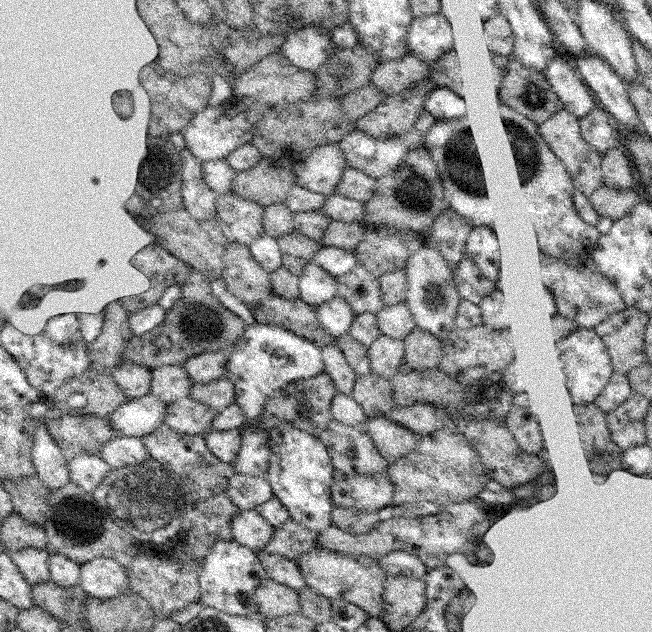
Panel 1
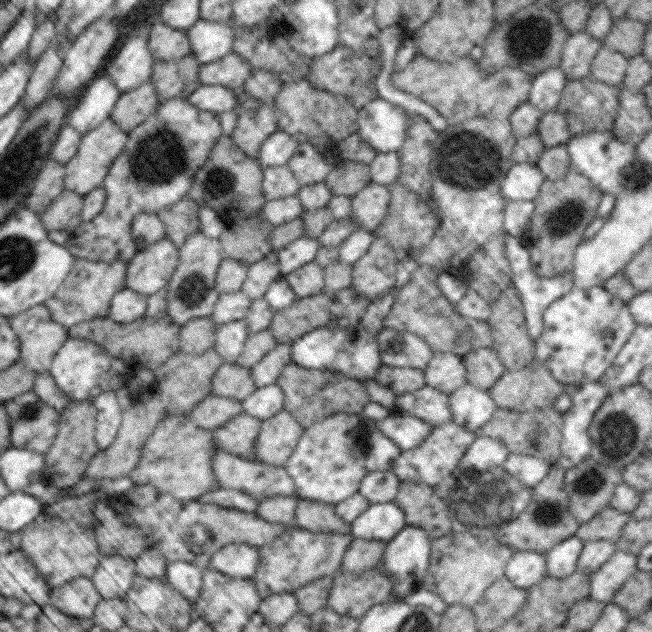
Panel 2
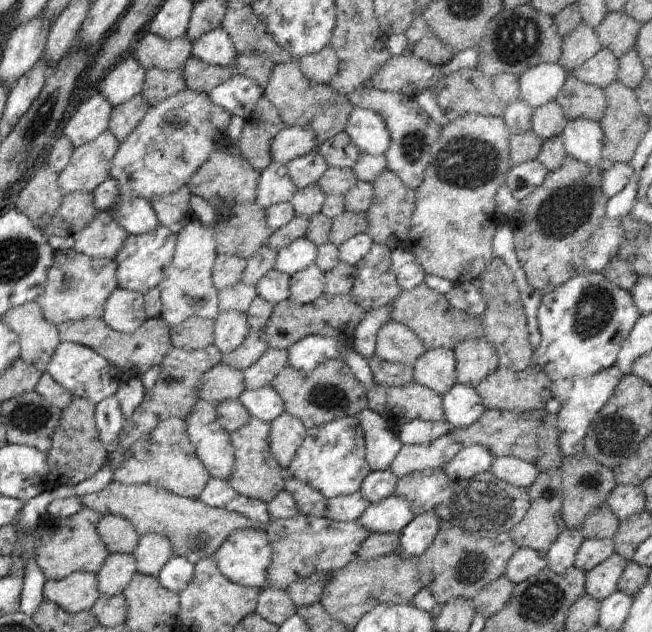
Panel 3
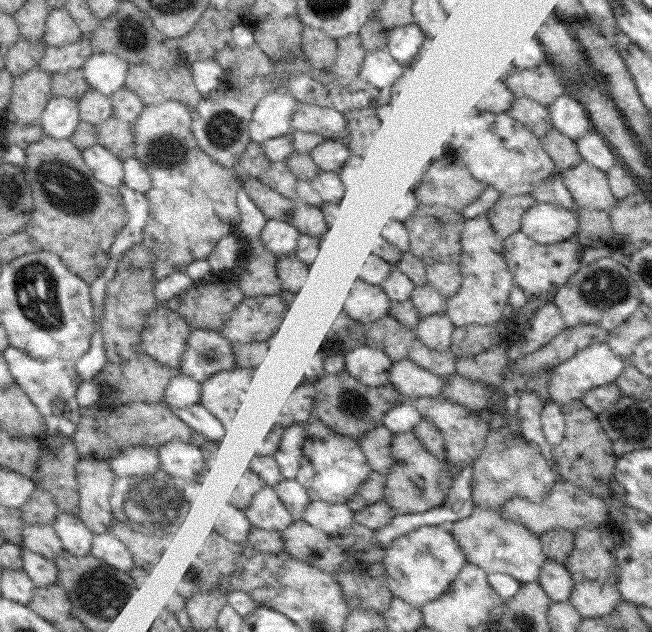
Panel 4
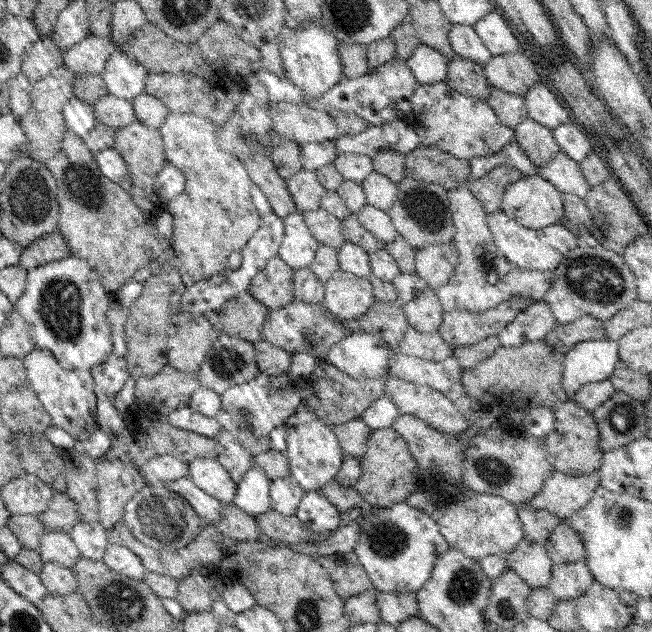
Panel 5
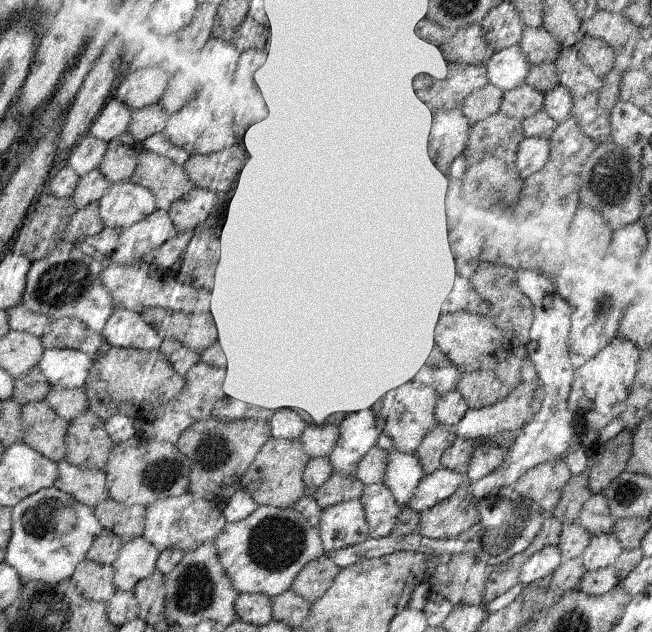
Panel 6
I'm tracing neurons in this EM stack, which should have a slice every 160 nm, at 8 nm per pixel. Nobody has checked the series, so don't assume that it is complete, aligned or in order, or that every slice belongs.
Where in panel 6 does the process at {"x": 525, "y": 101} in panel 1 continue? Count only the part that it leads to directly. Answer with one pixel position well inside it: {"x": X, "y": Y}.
{"x": 119, "y": 163}

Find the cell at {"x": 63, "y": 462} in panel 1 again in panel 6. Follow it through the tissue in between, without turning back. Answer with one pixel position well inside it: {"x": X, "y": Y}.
{"x": 601, "y": 386}

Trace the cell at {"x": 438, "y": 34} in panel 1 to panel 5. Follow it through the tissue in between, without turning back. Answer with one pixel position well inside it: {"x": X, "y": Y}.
{"x": 428, "y": 66}

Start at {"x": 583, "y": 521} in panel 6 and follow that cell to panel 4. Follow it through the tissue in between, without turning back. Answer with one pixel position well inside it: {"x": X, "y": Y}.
{"x": 40, "y": 510}

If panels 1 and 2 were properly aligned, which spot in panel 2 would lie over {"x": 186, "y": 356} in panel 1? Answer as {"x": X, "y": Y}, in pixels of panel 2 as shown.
{"x": 440, "y": 349}

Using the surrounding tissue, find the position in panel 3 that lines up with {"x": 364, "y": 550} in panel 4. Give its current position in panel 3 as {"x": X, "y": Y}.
{"x": 302, "y": 540}

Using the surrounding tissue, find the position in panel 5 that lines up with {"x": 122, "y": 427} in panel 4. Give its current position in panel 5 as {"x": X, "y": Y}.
{"x": 139, "y": 438}

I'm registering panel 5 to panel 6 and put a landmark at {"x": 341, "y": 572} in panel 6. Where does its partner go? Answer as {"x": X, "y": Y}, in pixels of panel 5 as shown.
{"x": 320, "y": 567}

